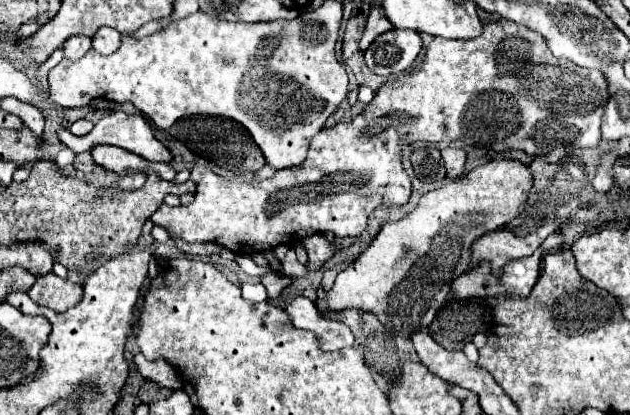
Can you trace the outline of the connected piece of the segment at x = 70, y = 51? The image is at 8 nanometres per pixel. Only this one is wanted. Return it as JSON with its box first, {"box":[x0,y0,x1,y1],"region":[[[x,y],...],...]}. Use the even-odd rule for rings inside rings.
{"box":[64,35,90,61],"region":[[[76,35],[76,37],[70,37],[70,39],[64,43],[64,57],[66,57],[68,61],[76,61],[76,59],[80,59],[88,49],[90,49],[90,37]]]}

